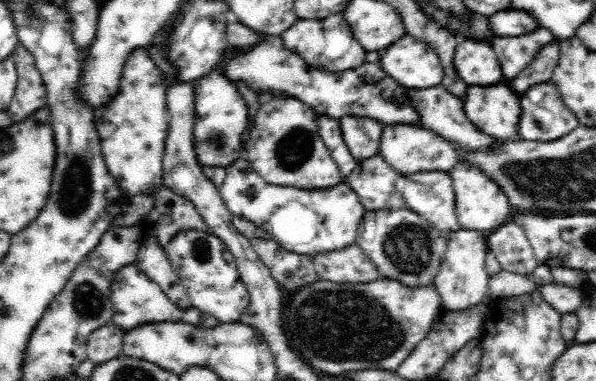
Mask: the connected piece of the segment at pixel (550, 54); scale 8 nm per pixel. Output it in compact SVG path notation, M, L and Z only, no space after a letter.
M556 38L543 45L543 51L517 75L507 81L512 90L518 94L527 91L532 85L549 82L561 57L560 39Z

